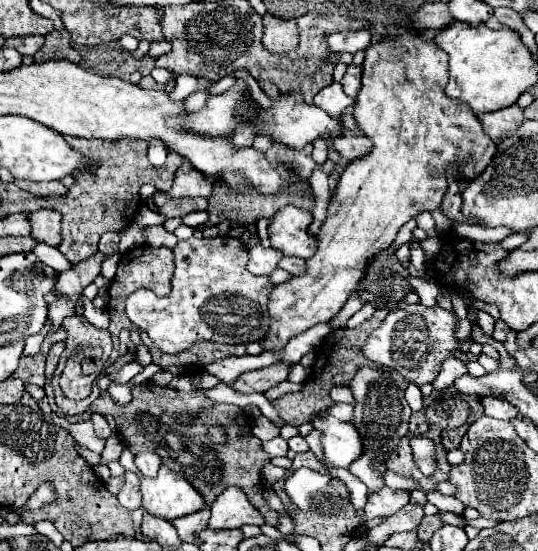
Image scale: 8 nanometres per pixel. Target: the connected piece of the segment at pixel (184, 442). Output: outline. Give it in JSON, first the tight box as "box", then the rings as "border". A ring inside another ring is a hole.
{"box":[96,382,278,526],"border":[[[142,382],[138,386],[132,388],[132,402],[126,406],[118,406],[112,402],[109,393],[104,392],[96,400],[97,408],[103,408],[101,411],[103,416],[111,415],[116,418],[118,424],[118,432],[124,438],[124,444],[130,448],[132,454],[144,452],[144,448],[150,452],[154,450],[160,458],[162,464],[168,466],[170,470],[174,470],[176,474],[180,474],[182,478],[186,478],[196,490],[198,494],[202,494],[204,502],[210,506],[214,502],[214,498],[226,490],[228,486],[238,486],[244,490],[244,494],[248,496],[248,502],[262,512],[266,524],[270,526],[278,526],[278,514],[276,510],[272,510],[264,496],[262,496],[262,488],[260,488],[260,470],[264,464],[270,462],[270,456],[262,450],[262,442],[258,438],[238,438],[238,430],[240,426],[248,426],[250,416],[238,408],[238,406],[230,406],[230,404],[220,404],[210,400],[202,390],[196,392],[180,392],[174,388],[160,388],[152,382]],[[180,414],[194,414],[190,424],[180,422]],[[212,426],[220,426],[222,430],[226,430],[228,434],[228,442],[226,444],[214,444],[208,438],[208,428]]]}

